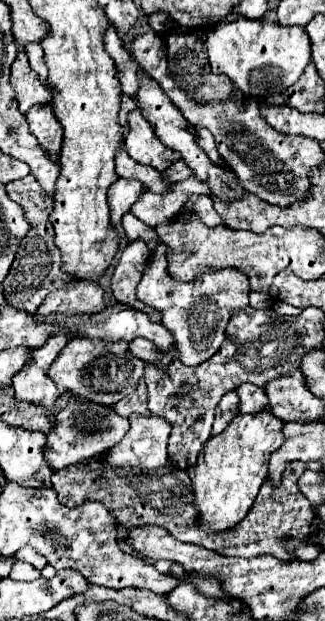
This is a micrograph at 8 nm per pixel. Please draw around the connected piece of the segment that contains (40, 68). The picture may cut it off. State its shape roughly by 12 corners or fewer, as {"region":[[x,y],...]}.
{"region":[[40,44],[26,48],[30,66],[48,84],[48,68]]}

